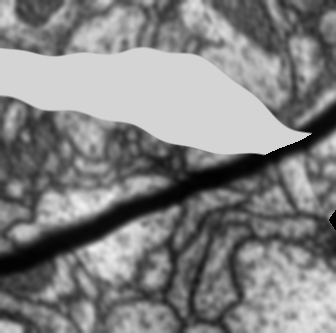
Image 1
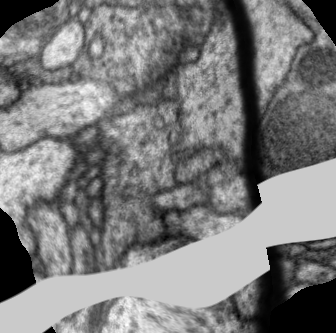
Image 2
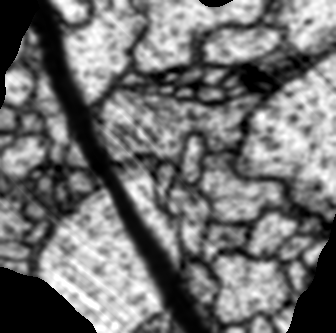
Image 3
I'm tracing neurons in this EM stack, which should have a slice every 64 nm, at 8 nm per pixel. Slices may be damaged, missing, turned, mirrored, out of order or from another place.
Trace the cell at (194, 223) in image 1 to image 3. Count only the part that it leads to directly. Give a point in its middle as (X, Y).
(192, 208)

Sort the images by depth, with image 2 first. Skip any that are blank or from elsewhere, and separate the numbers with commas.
2, 3, 1

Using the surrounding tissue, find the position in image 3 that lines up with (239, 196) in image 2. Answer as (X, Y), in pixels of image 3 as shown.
(197, 226)

